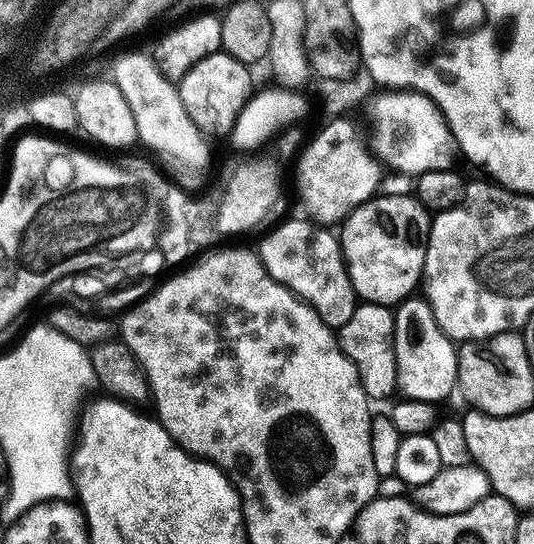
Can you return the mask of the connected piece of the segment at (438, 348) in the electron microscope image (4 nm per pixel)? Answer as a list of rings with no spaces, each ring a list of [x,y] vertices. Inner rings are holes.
[[[412,295],[406,301],[399,302],[394,314],[398,392],[409,400],[440,403],[457,389],[459,354],[456,342],[441,331],[431,304],[422,296]]]

